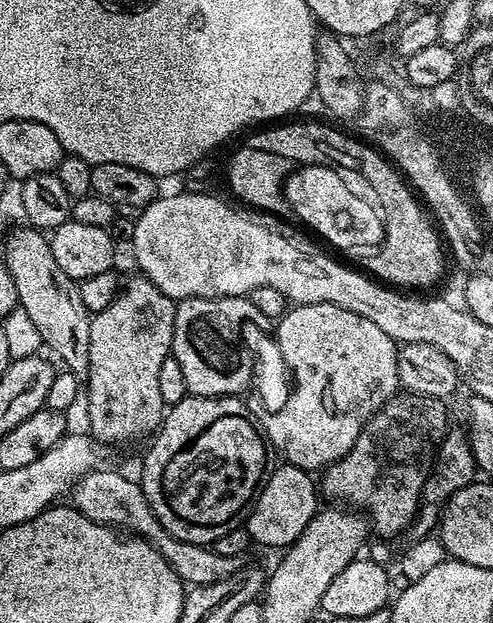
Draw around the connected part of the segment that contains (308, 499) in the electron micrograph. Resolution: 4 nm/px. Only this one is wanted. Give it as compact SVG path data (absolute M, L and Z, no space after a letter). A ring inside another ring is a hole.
M278 464L278 468L276 465L265 480L263 494L259 494L259 502L255 502L251 510L247 527L249 539L254 545L284 550L299 538L299 534L303 534L303 530L307 530L311 518L319 510L319 488L310 473L293 464Z

